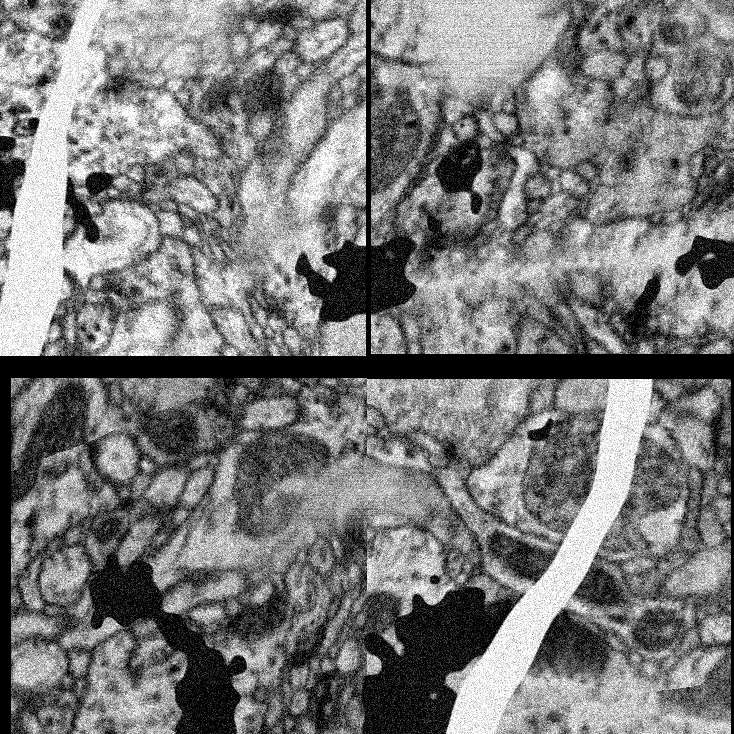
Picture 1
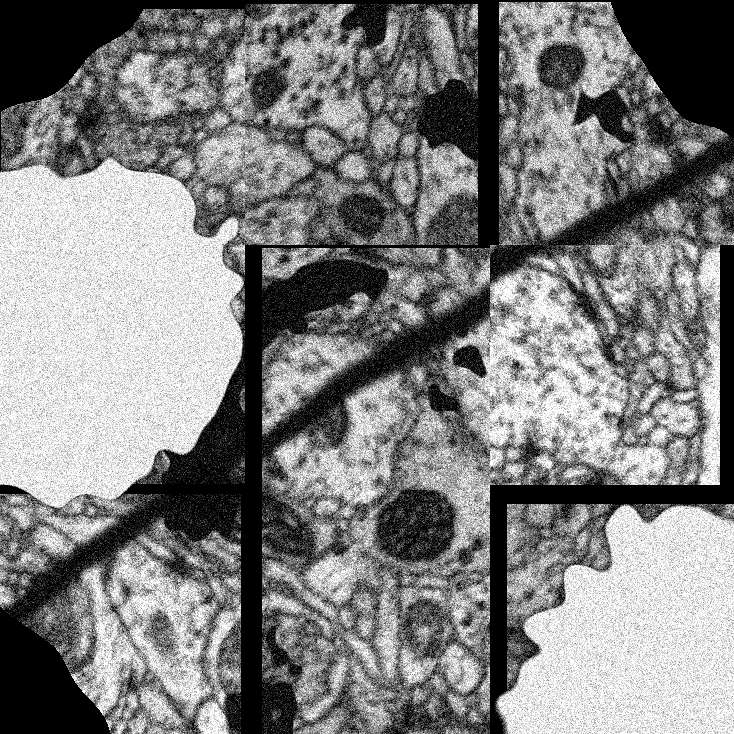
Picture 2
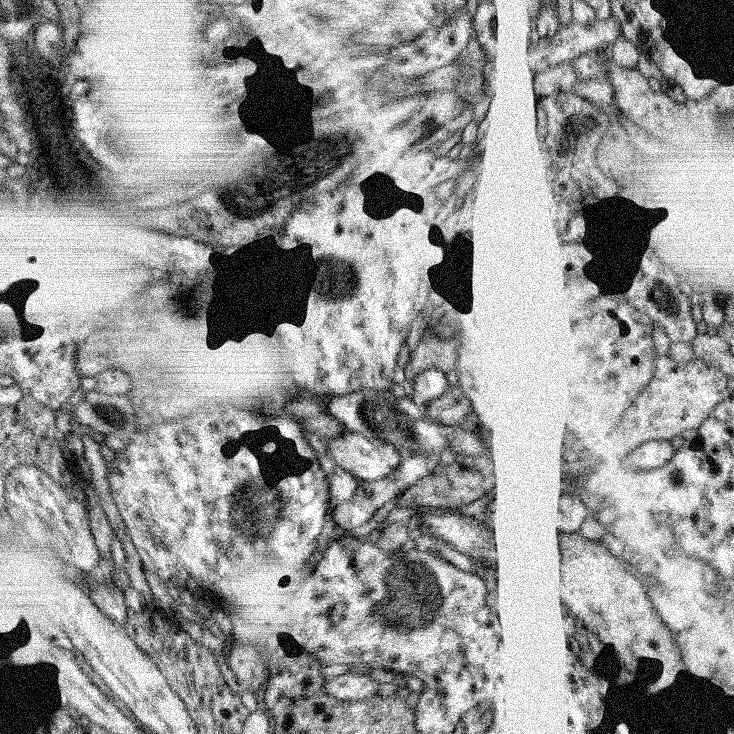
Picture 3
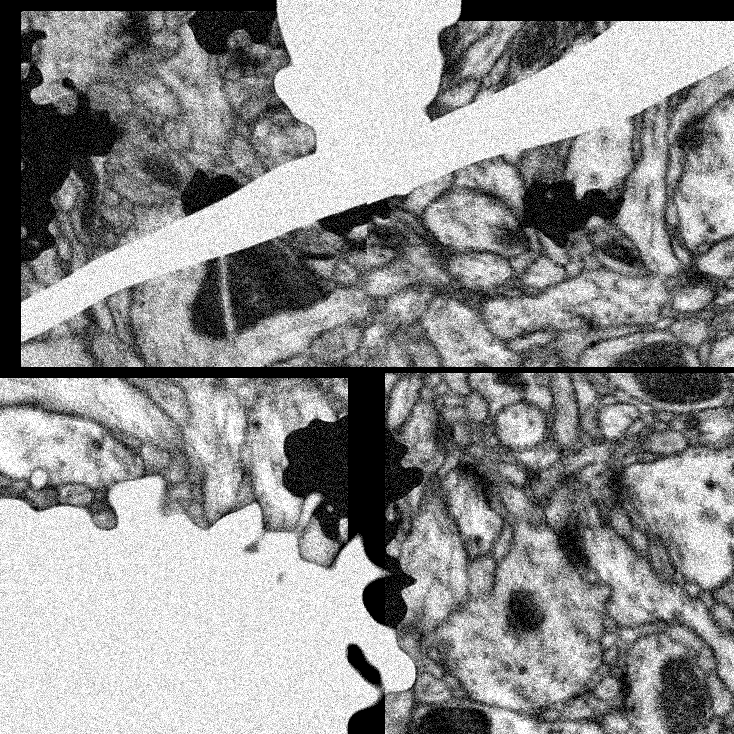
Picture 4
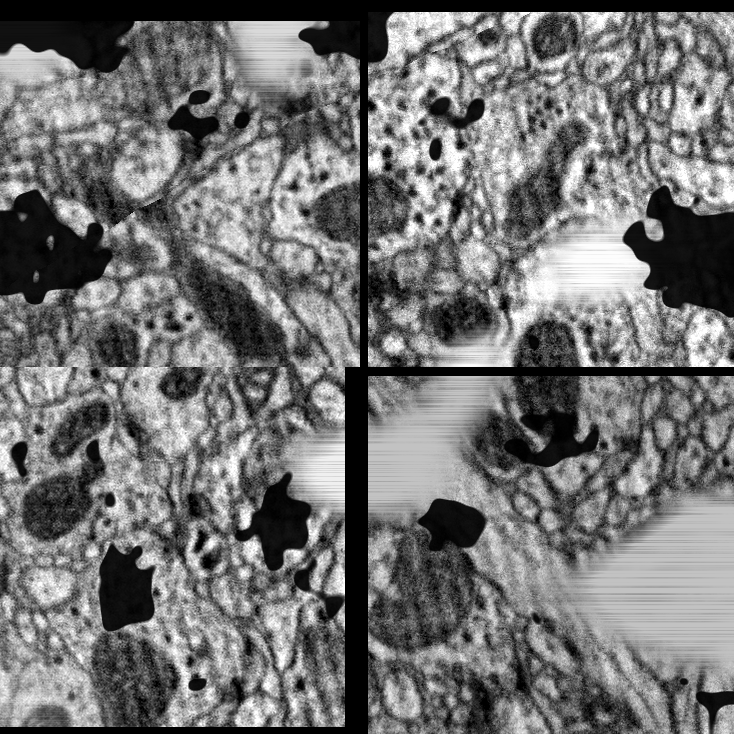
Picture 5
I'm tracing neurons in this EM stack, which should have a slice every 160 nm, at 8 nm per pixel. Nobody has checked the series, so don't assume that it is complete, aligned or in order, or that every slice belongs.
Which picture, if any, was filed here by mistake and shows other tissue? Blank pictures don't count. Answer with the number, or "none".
4

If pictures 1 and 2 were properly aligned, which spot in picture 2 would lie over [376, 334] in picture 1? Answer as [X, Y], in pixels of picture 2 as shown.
[176, 120]

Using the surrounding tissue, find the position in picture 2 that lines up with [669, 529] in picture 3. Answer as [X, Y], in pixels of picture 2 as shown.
[355, 66]

